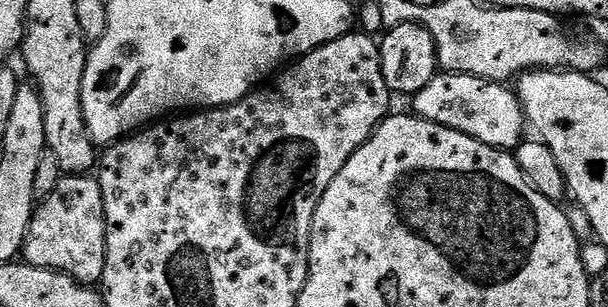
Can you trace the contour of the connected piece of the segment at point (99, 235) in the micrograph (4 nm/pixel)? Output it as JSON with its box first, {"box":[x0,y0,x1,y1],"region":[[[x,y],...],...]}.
{"box":[22,174,107,285],"region":[[[94,174],[69,175],[57,181],[57,189],[49,193],[31,214],[22,258],[34,267],[60,271],[78,283],[95,285],[105,273],[107,222],[101,185]]]}

